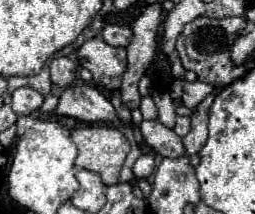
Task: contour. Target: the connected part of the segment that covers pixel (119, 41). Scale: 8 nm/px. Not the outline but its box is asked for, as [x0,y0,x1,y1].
[101,25,131,47]

